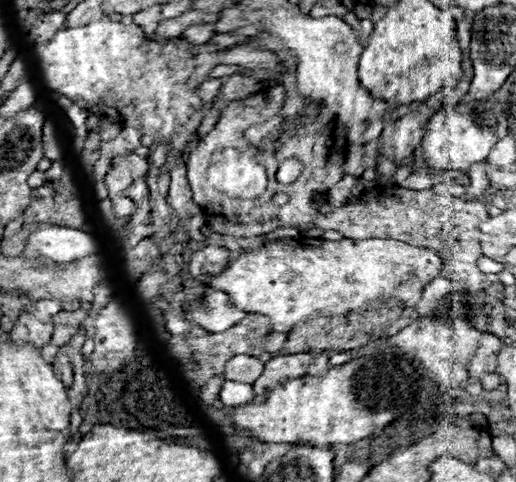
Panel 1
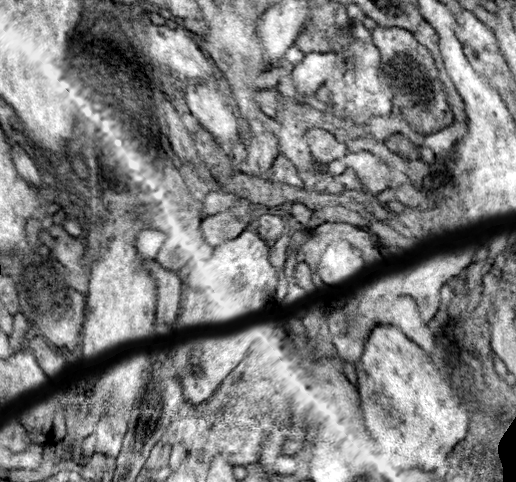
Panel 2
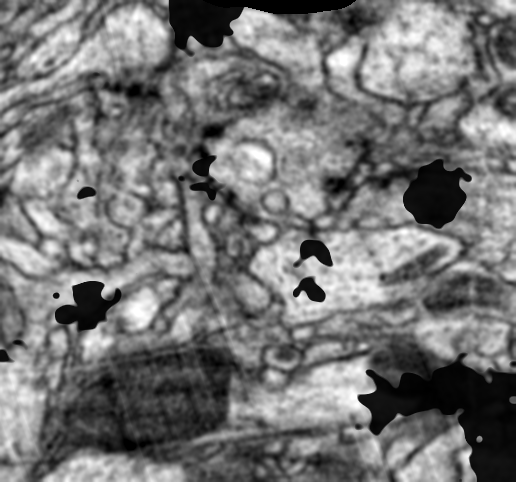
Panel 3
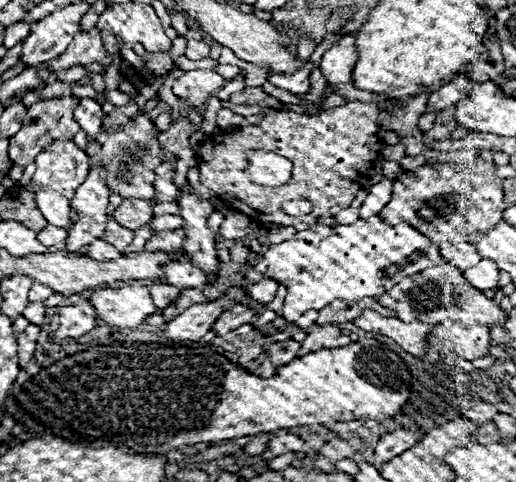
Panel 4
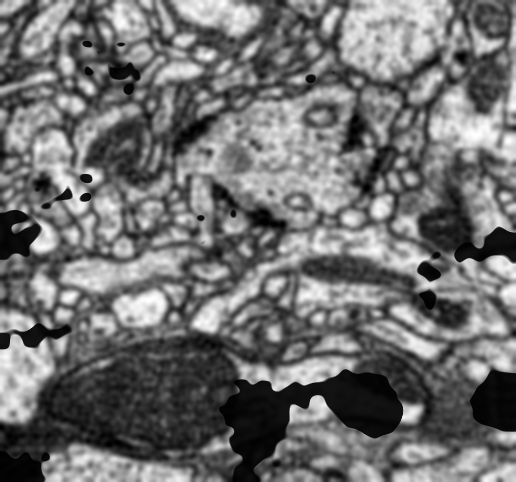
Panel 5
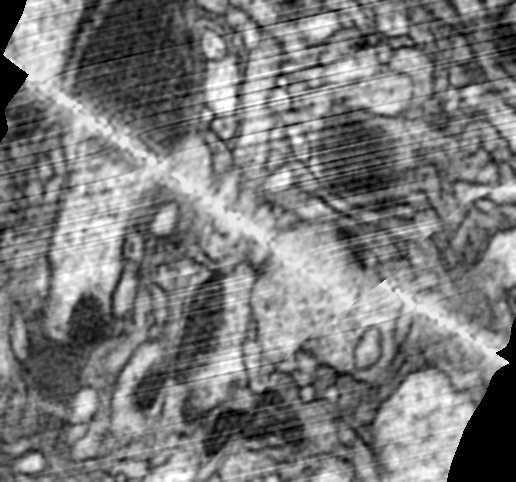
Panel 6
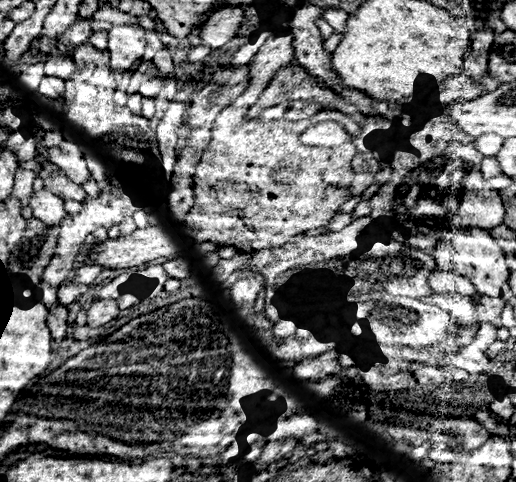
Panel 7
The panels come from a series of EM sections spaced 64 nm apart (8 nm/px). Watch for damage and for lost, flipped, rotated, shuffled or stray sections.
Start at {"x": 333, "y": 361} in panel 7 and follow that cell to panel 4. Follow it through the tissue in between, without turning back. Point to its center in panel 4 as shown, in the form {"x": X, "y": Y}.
{"x": 323, "y": 337}

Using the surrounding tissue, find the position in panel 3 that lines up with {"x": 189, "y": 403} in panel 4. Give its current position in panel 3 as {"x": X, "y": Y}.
{"x": 198, "y": 405}

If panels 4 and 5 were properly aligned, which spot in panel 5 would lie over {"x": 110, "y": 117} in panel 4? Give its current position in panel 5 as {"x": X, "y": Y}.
{"x": 97, "y": 113}

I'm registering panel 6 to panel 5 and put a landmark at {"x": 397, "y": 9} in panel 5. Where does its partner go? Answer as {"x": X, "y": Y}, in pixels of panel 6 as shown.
{"x": 433, "y": 448}

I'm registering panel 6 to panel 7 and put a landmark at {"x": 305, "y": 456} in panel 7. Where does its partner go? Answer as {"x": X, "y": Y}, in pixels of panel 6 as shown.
{"x": 16, "y": 205}

